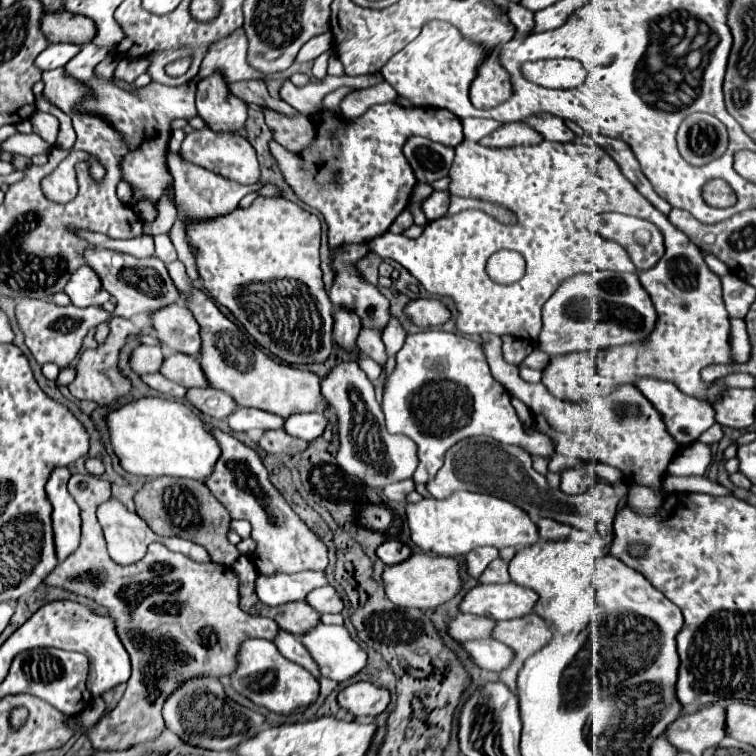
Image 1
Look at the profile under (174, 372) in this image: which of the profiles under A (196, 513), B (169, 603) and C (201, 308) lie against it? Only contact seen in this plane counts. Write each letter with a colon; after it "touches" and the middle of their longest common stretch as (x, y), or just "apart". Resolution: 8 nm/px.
A: apart
B: apart
C: touches (202, 371)

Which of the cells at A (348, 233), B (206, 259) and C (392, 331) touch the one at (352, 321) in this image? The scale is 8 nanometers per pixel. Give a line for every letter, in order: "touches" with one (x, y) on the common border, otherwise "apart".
A: apart
B: touches (332, 327)
C: apart

